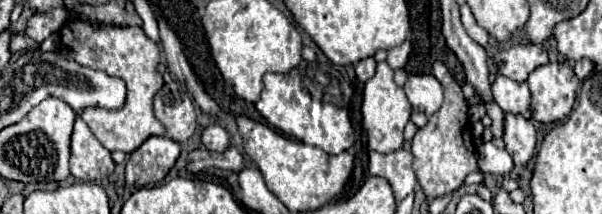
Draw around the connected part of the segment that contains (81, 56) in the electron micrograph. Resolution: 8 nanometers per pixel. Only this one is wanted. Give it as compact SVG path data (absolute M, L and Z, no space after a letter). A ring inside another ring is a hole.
M72 19L60 31L60 57L72 59L80 65L102 69L108 75L122 77L128 87L128 97L122 109L106 111L106 109L84 109L78 115L86 121L90 131L98 137L98 141L110 151L132 153L138 149L148 137L164 135L164 125L154 117L152 99L156 91L164 85L162 75L156 71L160 61L160 51L154 41L146 37L140 27L100 27L88 21Z

